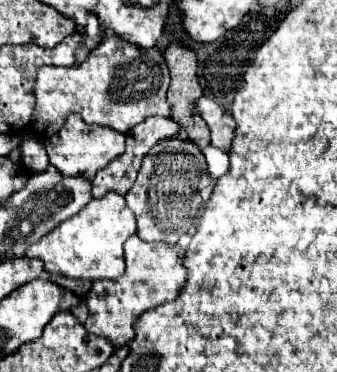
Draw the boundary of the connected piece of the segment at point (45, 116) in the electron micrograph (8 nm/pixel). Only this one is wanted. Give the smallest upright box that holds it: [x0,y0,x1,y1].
[31,36,171,136]

